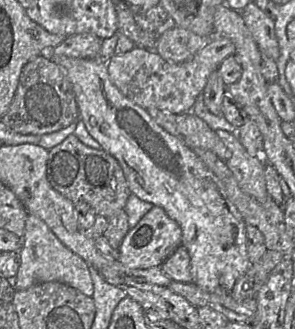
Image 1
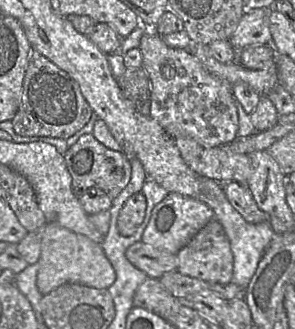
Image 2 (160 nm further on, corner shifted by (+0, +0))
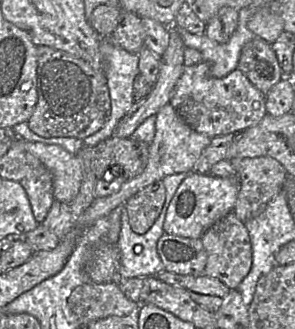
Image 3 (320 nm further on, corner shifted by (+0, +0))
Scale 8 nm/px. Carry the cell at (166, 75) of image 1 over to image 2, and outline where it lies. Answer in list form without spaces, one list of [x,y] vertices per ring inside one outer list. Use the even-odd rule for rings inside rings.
[[[271,7],[246,10],[237,28],[228,38],[236,51],[257,44],[271,44],[272,36],[269,27]]]

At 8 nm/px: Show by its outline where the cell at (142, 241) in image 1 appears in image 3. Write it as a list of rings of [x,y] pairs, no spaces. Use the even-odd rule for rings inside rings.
[[[195,171],[189,173],[167,208],[164,232],[193,239],[201,238],[210,227],[233,211],[239,190],[238,177],[222,178]]]

